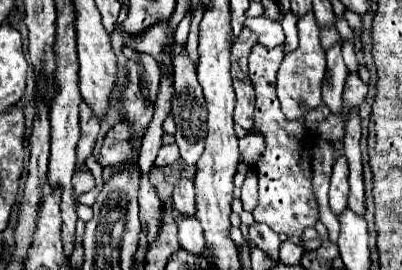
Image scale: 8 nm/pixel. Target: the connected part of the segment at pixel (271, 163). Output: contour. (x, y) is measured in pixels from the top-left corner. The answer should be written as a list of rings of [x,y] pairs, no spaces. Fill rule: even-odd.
[[[257,42],[249,54],[249,78],[253,82],[257,98],[253,132],[261,134],[265,140],[265,152],[255,162],[255,172],[259,178],[259,202],[251,214],[255,222],[267,224],[277,234],[301,236],[307,226],[315,226],[319,220],[319,206],[311,190],[311,148],[315,140],[305,128],[305,118],[289,120],[279,106],[275,94],[275,74],[283,58],[283,44],[265,48]]]

